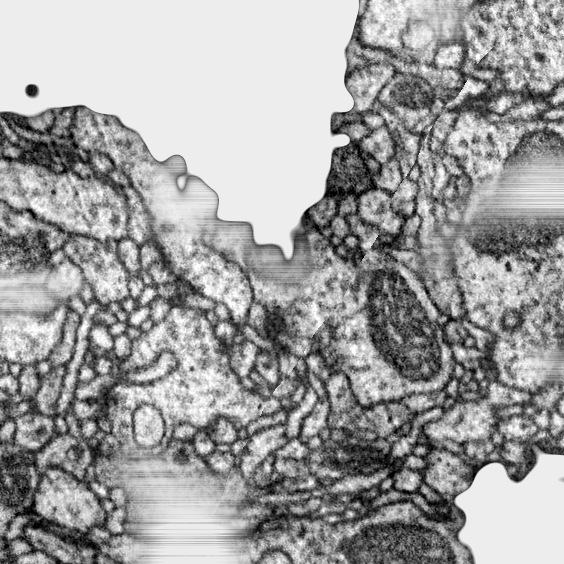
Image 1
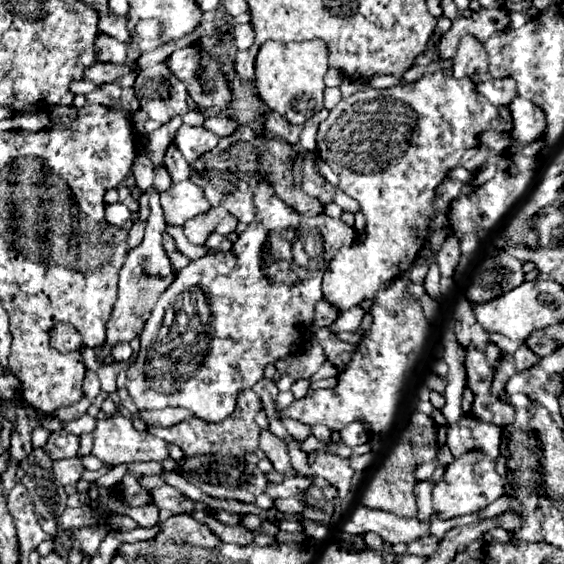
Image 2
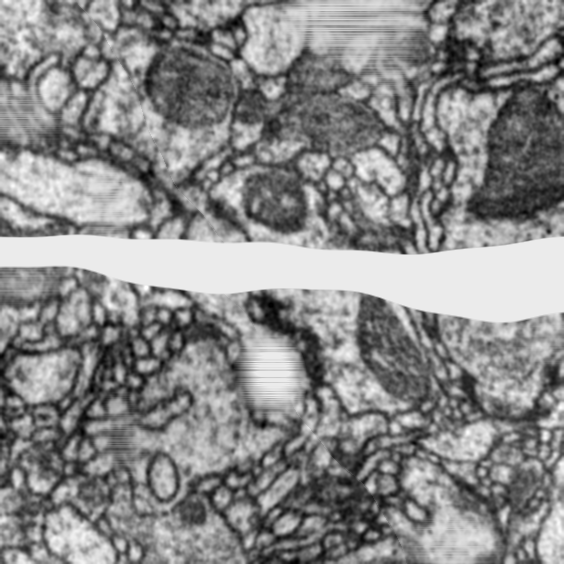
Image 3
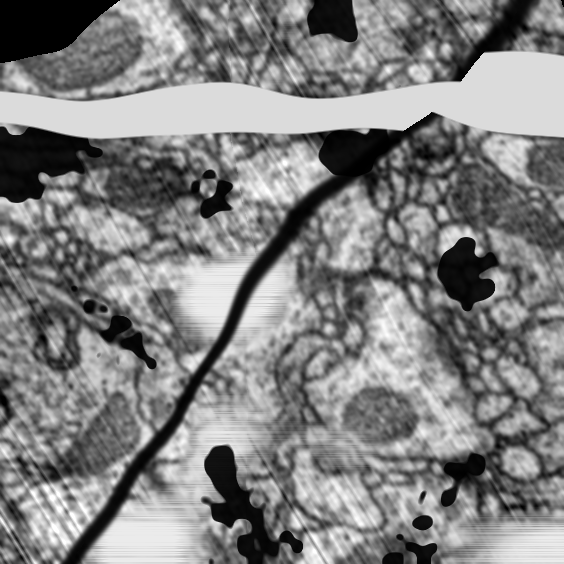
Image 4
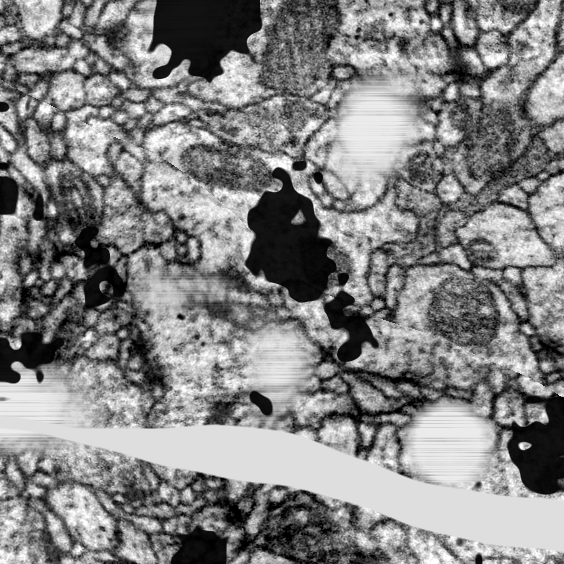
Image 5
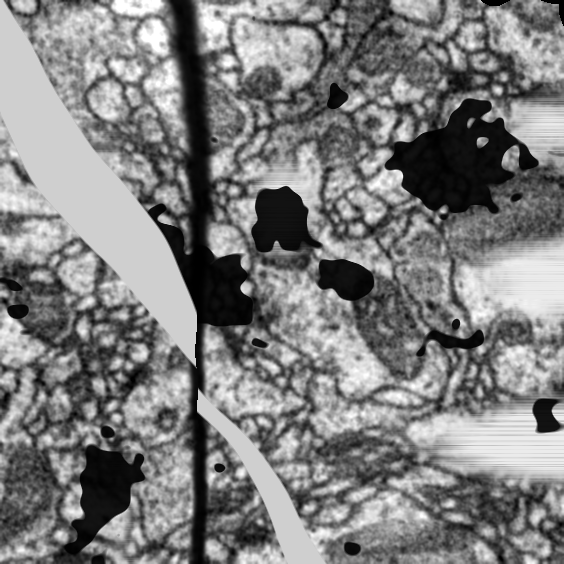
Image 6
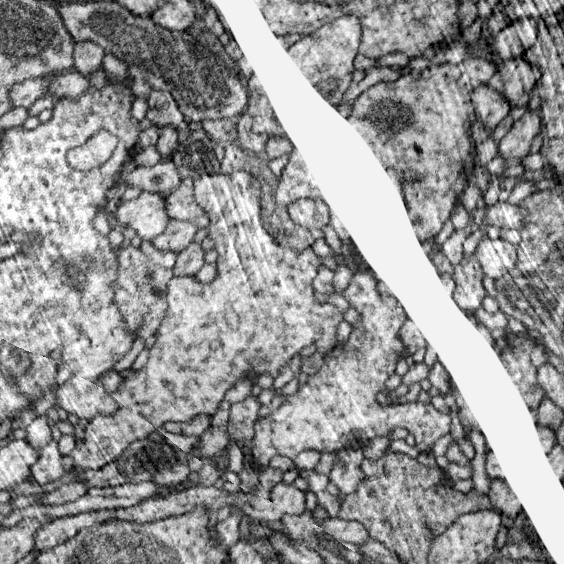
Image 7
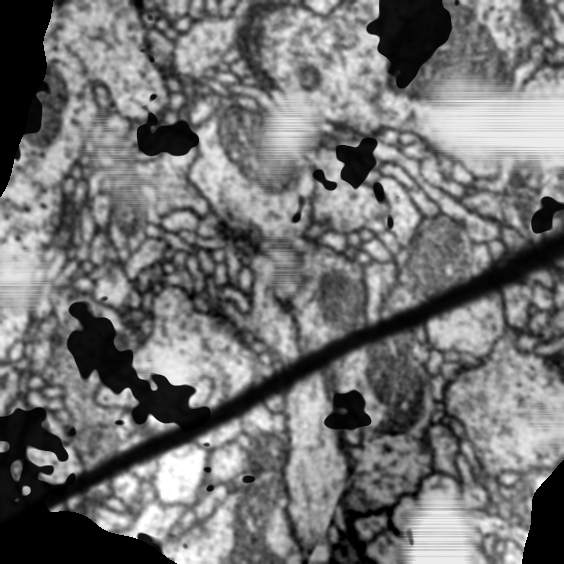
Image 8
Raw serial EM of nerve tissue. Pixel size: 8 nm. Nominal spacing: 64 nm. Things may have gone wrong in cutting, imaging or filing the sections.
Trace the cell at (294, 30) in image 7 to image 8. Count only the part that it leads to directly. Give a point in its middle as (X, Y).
(519, 414)

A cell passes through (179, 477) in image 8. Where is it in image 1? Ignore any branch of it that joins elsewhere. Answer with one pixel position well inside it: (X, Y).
(26, 339)

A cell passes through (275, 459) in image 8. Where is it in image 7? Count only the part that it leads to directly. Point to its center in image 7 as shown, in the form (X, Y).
(468, 276)

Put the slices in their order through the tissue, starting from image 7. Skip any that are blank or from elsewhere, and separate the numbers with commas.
7, 4, 5, 6, 2, 1, 3, 8

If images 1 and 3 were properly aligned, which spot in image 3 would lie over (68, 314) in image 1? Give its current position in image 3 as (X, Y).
(82, 350)

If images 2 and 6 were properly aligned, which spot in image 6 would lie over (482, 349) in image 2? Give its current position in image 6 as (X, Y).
(51, 377)

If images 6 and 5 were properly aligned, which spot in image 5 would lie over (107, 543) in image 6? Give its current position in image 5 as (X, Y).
(57, 515)

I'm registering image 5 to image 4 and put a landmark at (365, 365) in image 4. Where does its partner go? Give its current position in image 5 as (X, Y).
(418, 320)

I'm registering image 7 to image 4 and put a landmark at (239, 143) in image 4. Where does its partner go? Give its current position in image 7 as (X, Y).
(278, 466)

